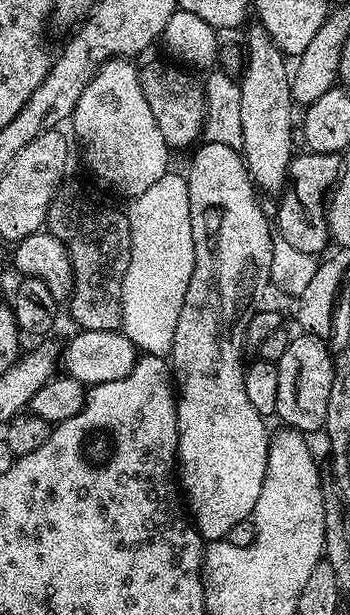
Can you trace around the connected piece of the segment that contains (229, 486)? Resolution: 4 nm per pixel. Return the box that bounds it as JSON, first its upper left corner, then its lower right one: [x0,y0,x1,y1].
[170,141,274,542]

